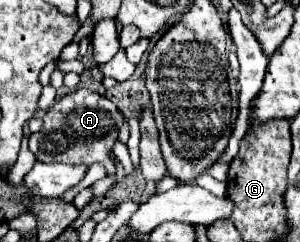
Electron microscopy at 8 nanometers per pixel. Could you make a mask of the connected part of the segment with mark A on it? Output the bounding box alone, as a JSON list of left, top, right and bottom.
[29,88,125,176]

